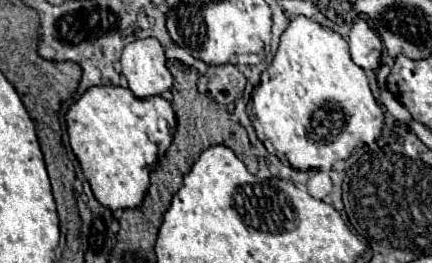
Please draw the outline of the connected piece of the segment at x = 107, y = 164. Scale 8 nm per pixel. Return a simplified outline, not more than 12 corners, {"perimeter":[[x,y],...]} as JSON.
{"perimeter":[[90,87],[66,113],[94,197],[138,207],[176,115]]}

